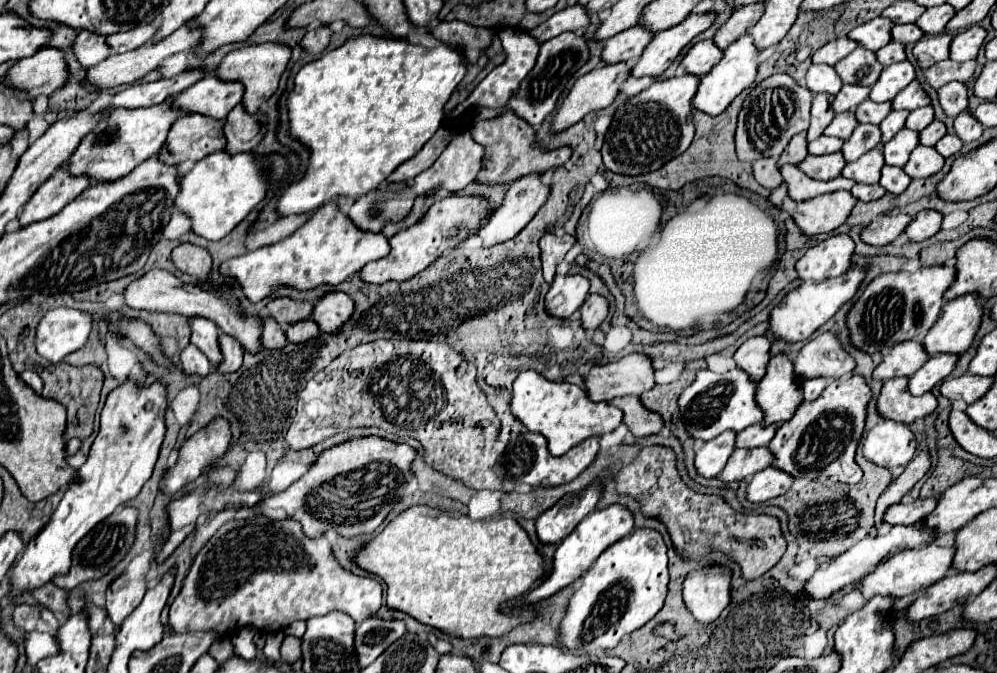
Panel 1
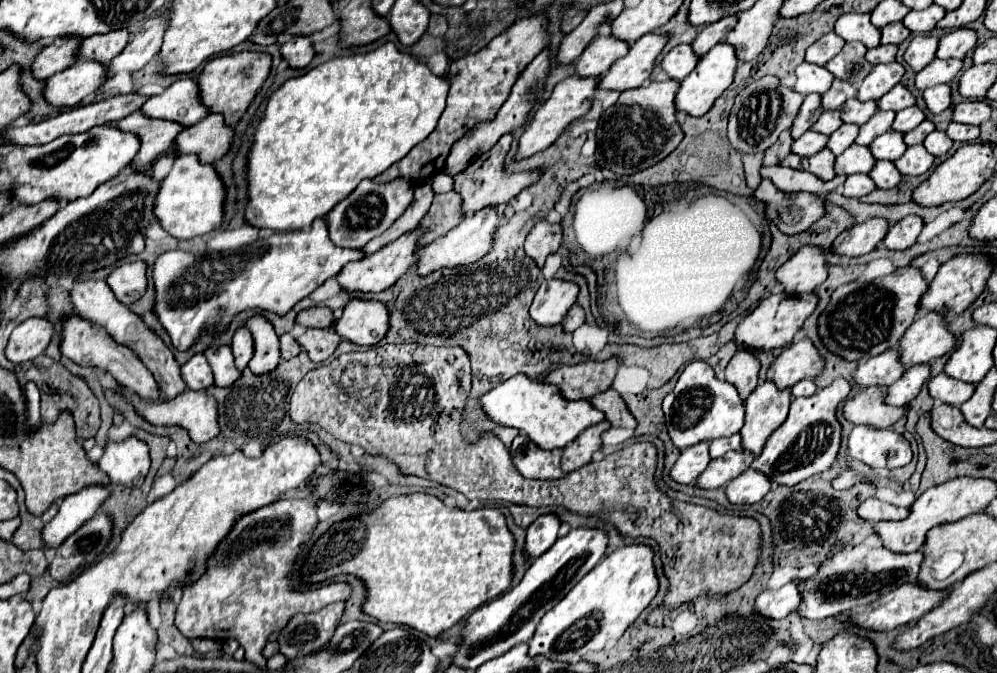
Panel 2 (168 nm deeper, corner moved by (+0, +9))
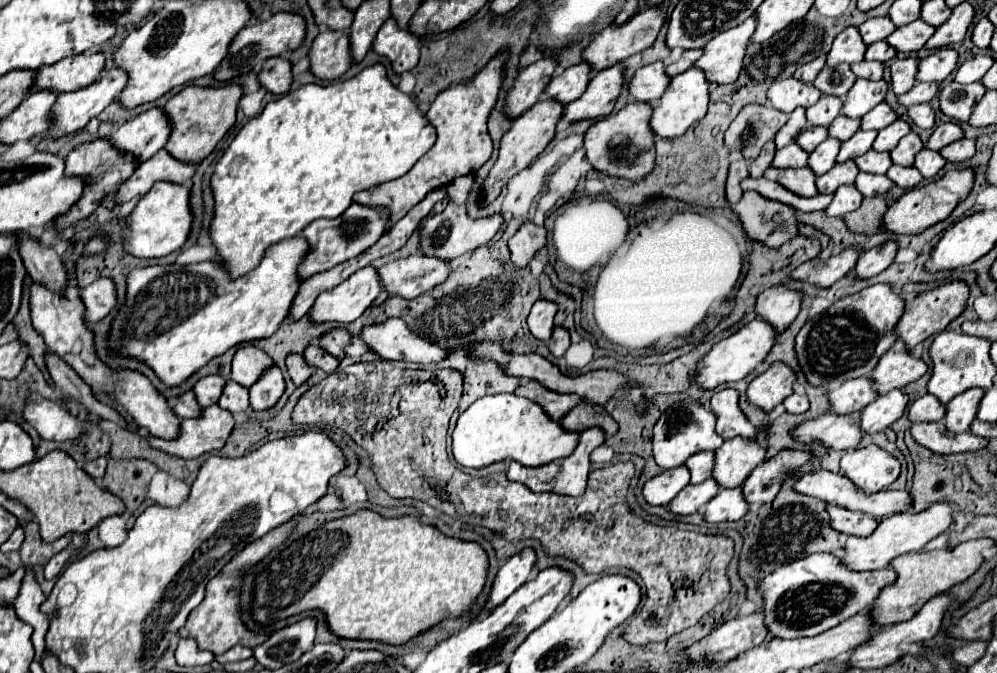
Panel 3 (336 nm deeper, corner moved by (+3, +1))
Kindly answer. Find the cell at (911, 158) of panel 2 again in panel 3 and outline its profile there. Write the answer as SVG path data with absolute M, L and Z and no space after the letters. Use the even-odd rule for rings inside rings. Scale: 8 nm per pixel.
M893 165L889 171L887 171L887 177L895 183L895 185L899 185L899 187L903 187L903 189L913 189L915 185L919 185L921 183L921 173L915 169L915 167L899 167L899 165Z

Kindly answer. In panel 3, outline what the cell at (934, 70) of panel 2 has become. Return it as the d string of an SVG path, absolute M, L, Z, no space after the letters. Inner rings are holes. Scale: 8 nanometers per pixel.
M915 83L915 87L897 97L897 103L903 105L903 107L911 107L911 105L917 105L917 103L929 103L939 91L939 85L937 83Z

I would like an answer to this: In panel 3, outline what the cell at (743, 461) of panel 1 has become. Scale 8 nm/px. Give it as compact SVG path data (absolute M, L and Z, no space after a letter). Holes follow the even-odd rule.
M707 479L707 481L701 483L701 485L687 485L687 487L667 505L667 509L669 509L673 515L691 515L691 513L697 513L697 511L701 511L701 509L715 497L717 491L719 491L719 485L717 485L717 481L713 481L713 479Z

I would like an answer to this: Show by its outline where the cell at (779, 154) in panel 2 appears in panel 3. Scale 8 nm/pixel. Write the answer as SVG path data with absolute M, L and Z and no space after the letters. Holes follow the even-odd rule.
M767 143L767 145L761 149L759 157L751 161L751 165L749 165L749 175L755 177L755 179L759 179L759 177L763 175L763 171L771 165L773 157L775 157L775 143Z

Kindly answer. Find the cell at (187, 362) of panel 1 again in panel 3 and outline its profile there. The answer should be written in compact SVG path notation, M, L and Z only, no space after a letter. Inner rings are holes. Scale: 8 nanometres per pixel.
M209 375L209 377L203 377L195 387L195 395L197 395L197 401L203 405L203 407L209 407L209 405L215 405L223 393L223 387L225 387L227 379L225 377L219 377L219 375Z

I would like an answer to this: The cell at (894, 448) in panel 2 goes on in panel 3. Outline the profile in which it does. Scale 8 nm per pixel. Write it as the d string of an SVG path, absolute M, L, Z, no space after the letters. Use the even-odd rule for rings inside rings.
M869 445L865 449L847 451L841 459L841 469L861 493L869 495L887 489L899 477L901 465L881 447Z

